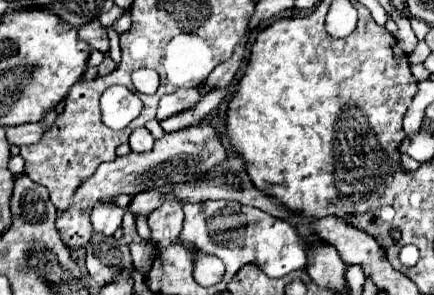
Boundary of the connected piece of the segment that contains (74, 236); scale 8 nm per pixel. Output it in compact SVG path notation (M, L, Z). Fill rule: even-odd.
M200 121L198 125L190 125L186 129L166 133L162 135L152 151L146 153L128 153L124 157L116 157L110 163L102 163L98 171L80 185L80 189L74 195L72 207L64 211L58 217L58 227L62 239L72 247L72 251L84 249L84 243L92 237L94 229L90 223L90 211L100 199L114 199L120 193L136 195L148 187L160 187L160 183L182 183L184 179L196 179L196 175L202 175L204 171L210 171L216 163L222 163L226 159L226 149L218 137L216 127L212 127L208 121Z

